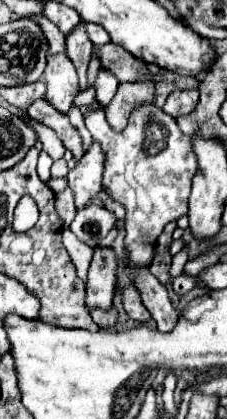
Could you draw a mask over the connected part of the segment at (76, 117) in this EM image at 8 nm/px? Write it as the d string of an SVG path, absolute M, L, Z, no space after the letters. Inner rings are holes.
M72 104L69 112L67 113L69 120L73 126L75 126L81 134L83 140L83 151L87 151L87 148L91 145L93 138L84 124L84 117L79 108Z

